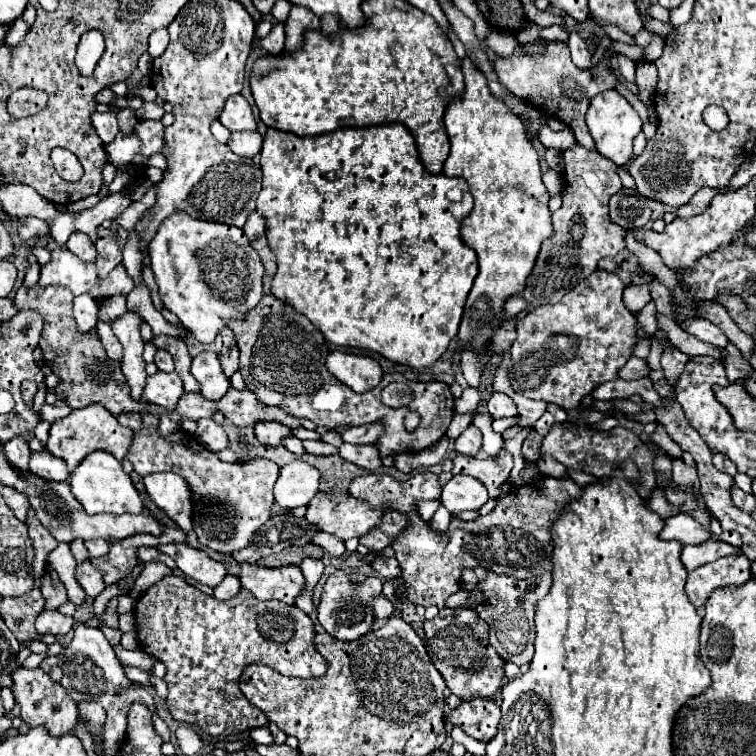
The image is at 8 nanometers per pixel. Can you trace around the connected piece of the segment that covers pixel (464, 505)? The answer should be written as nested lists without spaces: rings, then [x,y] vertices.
[[[455,475],[449,483],[443,485],[441,503],[451,513],[457,515],[461,511],[475,511],[483,507],[489,499],[485,485],[469,475]]]

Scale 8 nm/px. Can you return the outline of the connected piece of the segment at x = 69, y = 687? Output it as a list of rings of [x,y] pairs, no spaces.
[[[83,623],[75,625],[75,635],[65,645],[59,667],[63,669],[61,685],[73,697],[73,701],[77,701],[77,703],[95,701],[95,703],[101,703],[103,709],[107,711],[105,737],[109,737],[109,749],[111,749],[109,753],[115,755],[119,743],[123,741],[125,729],[127,729],[127,707],[131,707],[133,703],[145,703],[147,707],[149,705],[153,707],[153,697],[149,695],[149,691],[143,685],[127,679],[121,661],[117,659],[113,647],[109,645],[109,641],[101,633],[101,629],[89,629]]]

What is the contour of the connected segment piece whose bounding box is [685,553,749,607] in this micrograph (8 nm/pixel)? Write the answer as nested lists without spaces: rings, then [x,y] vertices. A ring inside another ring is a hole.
[[[739,553],[721,557],[713,563],[705,563],[693,569],[687,577],[685,591],[695,607],[703,607],[713,589],[743,585],[747,579],[749,579],[749,559],[743,553]]]

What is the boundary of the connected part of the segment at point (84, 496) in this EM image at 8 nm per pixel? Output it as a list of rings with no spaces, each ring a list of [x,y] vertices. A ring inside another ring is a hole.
[[[93,451],[89,453],[79,465],[77,469],[71,473],[71,489],[73,495],[77,497],[77,501],[81,501],[83,509],[91,515],[95,513],[113,513],[113,515],[121,515],[121,513],[147,513],[139,491],[135,489],[131,477],[123,471],[121,463],[105,451]]]

